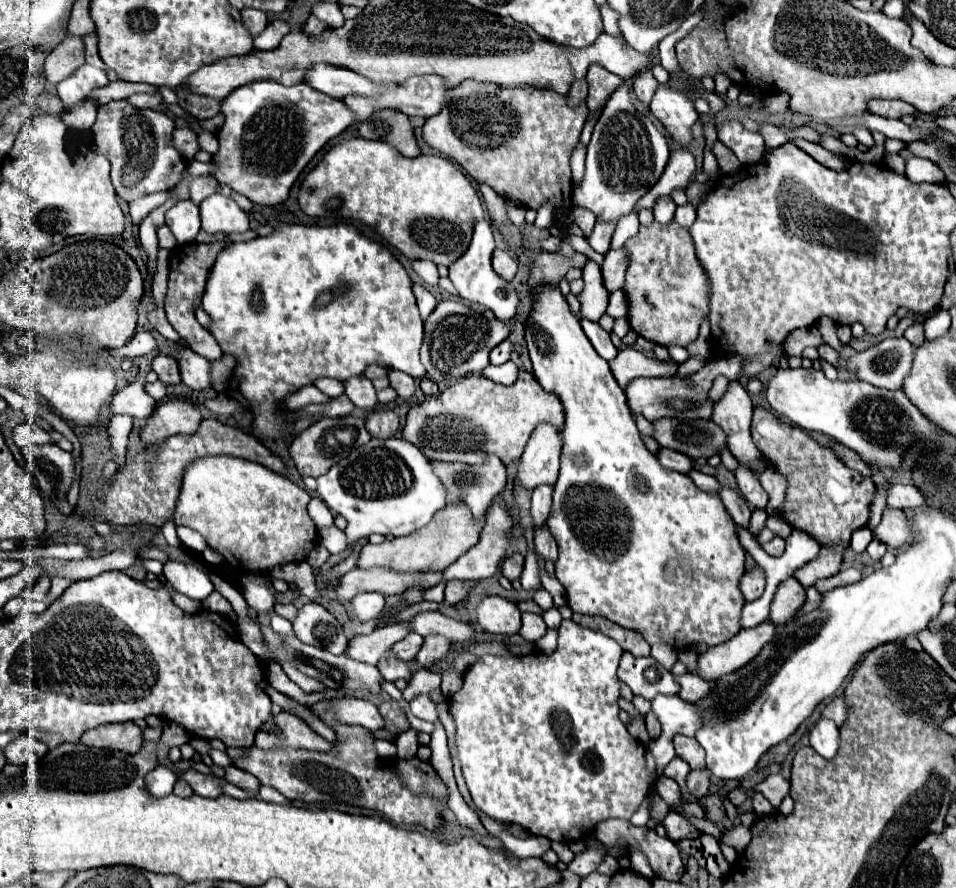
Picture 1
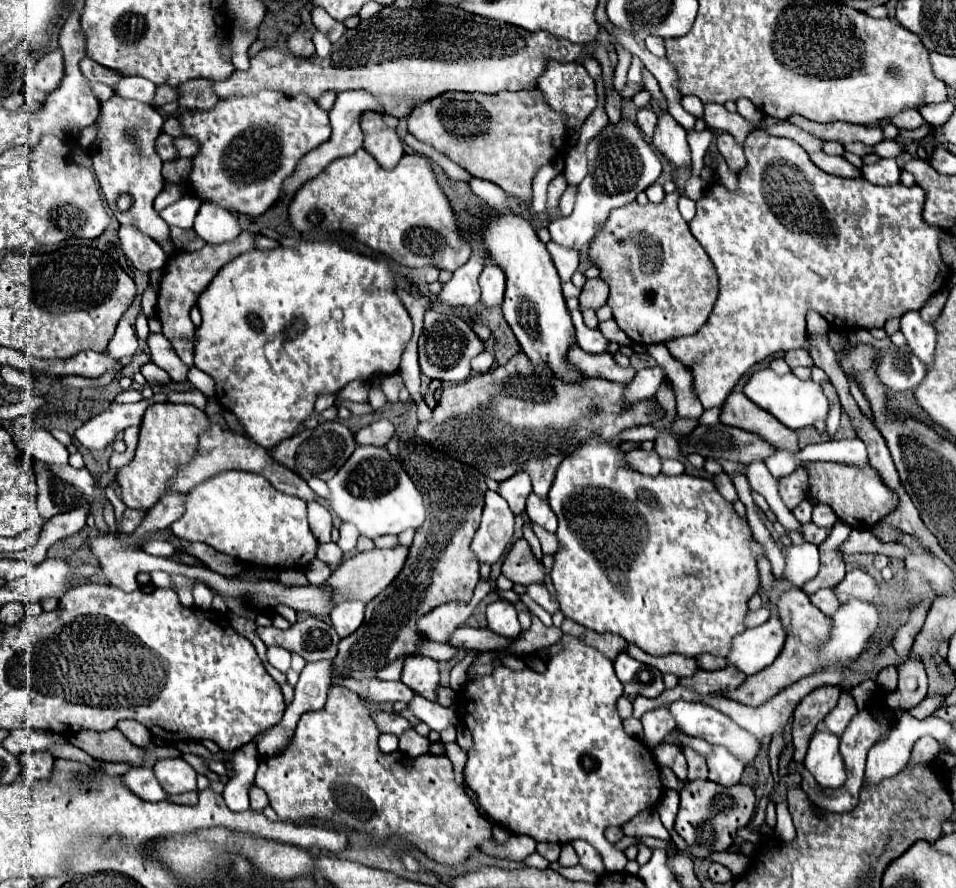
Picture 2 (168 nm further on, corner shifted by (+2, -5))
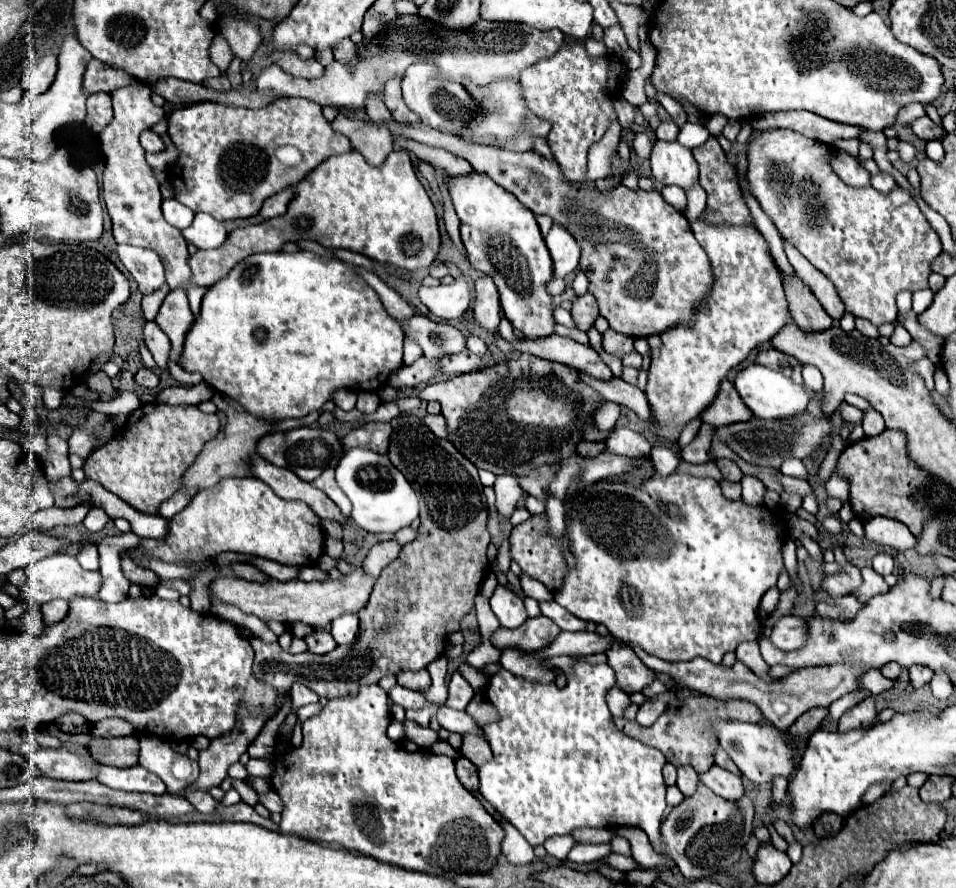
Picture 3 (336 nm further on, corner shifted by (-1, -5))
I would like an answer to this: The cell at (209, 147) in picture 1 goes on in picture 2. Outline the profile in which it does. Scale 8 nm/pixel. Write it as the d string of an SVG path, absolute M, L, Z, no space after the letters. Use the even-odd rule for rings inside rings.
M175 138L175 146L179 152L179 158L193 158L199 152L199 142L195 142L193 138Z

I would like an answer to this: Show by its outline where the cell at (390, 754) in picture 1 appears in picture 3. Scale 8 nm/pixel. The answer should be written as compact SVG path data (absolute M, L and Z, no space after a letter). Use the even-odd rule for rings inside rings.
M392 719L387 729L387 735L392 738L392 740L396 740L396 742L402 742L402 738L405 737L403 723Z

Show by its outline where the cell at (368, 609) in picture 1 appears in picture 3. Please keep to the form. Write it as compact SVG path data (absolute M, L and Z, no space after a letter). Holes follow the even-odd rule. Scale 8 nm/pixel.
M344 614L332 622L330 628L332 638L336 644L352 644L358 634L358 616L356 614Z

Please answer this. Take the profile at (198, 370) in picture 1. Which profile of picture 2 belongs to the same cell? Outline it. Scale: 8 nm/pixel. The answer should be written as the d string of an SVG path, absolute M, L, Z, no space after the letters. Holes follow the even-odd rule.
M149 334L147 344L151 348L151 360L159 368L163 368L171 376L173 382L185 382L187 380L189 366L185 366L181 362L181 358L177 358L171 342L163 334Z

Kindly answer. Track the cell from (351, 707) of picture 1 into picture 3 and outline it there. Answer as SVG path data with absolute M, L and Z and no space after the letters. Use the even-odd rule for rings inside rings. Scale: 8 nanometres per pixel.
M404 720L404 728L406 728L406 736L412 738L420 748L424 748L424 746L430 748L432 744L440 742L438 732L434 732L432 728L422 728L420 724L416 724L412 720Z

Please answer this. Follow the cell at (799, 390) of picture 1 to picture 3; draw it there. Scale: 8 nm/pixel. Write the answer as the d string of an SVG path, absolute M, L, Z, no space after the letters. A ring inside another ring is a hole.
M752 364L746 366L744 370L740 370L736 374L734 386L742 398L742 402L748 406L748 410L756 416L756 418L786 418L786 416L794 416L798 412L802 412L808 406L810 400L810 392L804 386L798 386L792 382L792 378L784 378L784 374L774 372L770 368Z

